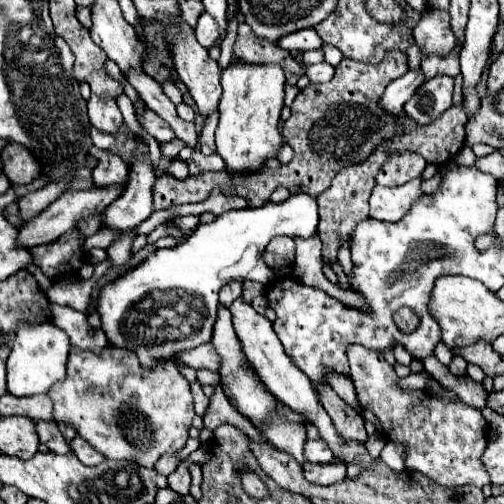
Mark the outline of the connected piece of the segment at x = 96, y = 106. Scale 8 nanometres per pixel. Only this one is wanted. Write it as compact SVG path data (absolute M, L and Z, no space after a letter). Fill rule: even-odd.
M92 94L88 100L88 114L90 114L92 126L108 134L114 134L124 124L116 98Z

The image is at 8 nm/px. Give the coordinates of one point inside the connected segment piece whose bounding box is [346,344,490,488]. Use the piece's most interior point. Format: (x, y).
(444, 437)

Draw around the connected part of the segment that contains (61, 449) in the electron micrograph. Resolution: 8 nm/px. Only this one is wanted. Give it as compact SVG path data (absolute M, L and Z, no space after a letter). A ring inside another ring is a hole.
M36 420L34 424L36 424L36 432L38 432L38 436L40 436L40 442L46 444L52 452L66 454L66 452L70 450L68 442L66 442L64 436L60 434L60 430L58 430L58 426L56 426L54 420L50 420L50 422L46 422L46 420Z

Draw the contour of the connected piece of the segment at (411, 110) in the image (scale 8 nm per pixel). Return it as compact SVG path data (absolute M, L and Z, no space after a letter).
M442 74L424 82L416 94L404 104L404 112L414 118L420 126L434 122L442 112L452 106L452 92L454 92L454 78Z

